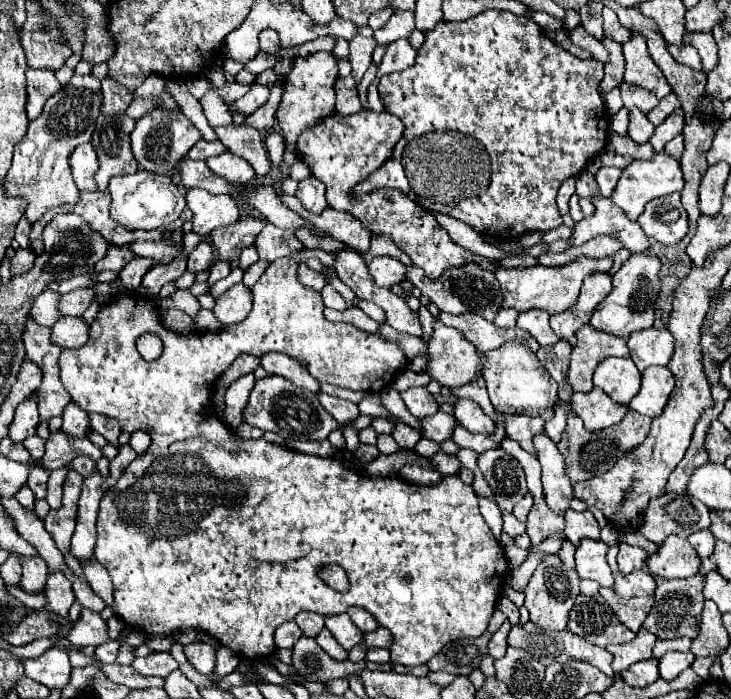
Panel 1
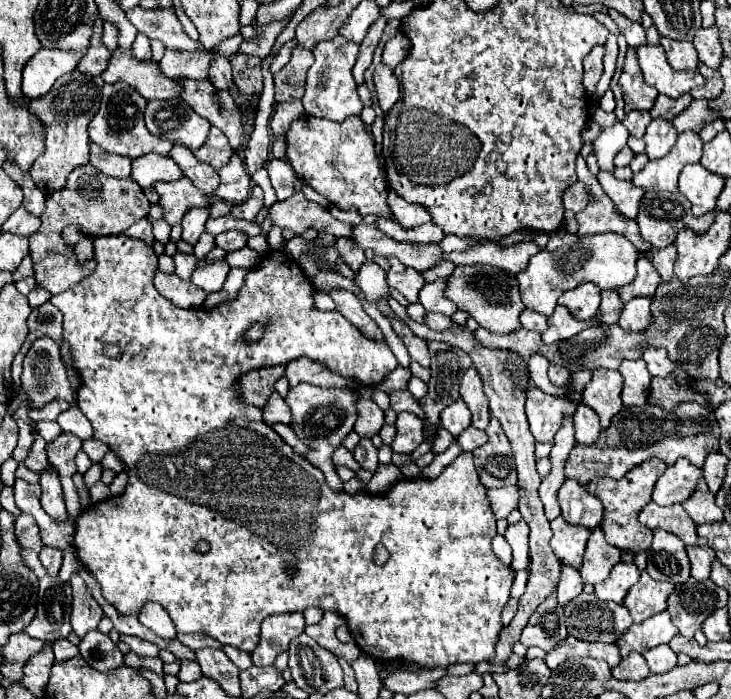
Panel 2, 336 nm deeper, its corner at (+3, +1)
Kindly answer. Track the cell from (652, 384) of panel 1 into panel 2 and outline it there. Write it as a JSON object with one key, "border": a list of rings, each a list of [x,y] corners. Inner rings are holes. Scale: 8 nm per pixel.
{"border":[[[624,360],[620,366],[620,372],[624,376],[624,390],[622,390],[622,402],[624,406],[644,406],[650,392],[650,372],[644,364],[644,360]]]}

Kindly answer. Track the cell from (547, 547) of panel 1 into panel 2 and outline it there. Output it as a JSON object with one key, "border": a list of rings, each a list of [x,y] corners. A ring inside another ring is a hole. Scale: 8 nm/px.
{"border":[[[566,478],[566,482],[560,486],[558,504],[564,520],[570,524],[582,524],[594,530],[602,522],[602,502],[592,496],[586,486],[576,484],[572,478]]]}

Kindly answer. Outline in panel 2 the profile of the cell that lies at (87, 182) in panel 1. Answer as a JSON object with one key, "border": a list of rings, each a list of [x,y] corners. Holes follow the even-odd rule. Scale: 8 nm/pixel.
{"border":[[[94,146],[92,148],[92,164],[94,168],[102,172],[116,172],[116,178],[128,178],[130,176],[130,158],[122,156],[110,156],[102,148]]]}

